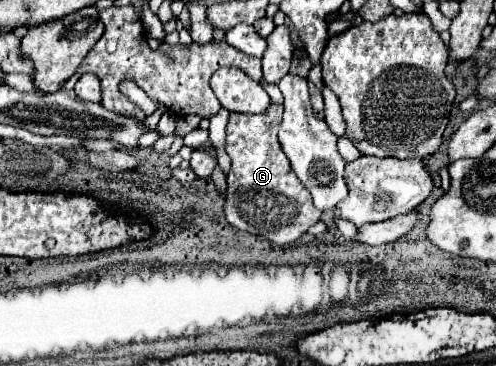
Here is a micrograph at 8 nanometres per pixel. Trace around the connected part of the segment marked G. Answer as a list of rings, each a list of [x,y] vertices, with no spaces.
[[[271,104],[263,114],[231,112],[227,122],[227,154],[231,158],[231,172],[227,176],[229,192],[225,202],[227,222],[233,228],[263,236],[275,246],[289,244],[317,224],[321,210],[313,206],[307,188],[295,178],[289,160],[279,144],[279,124],[283,106]]]

